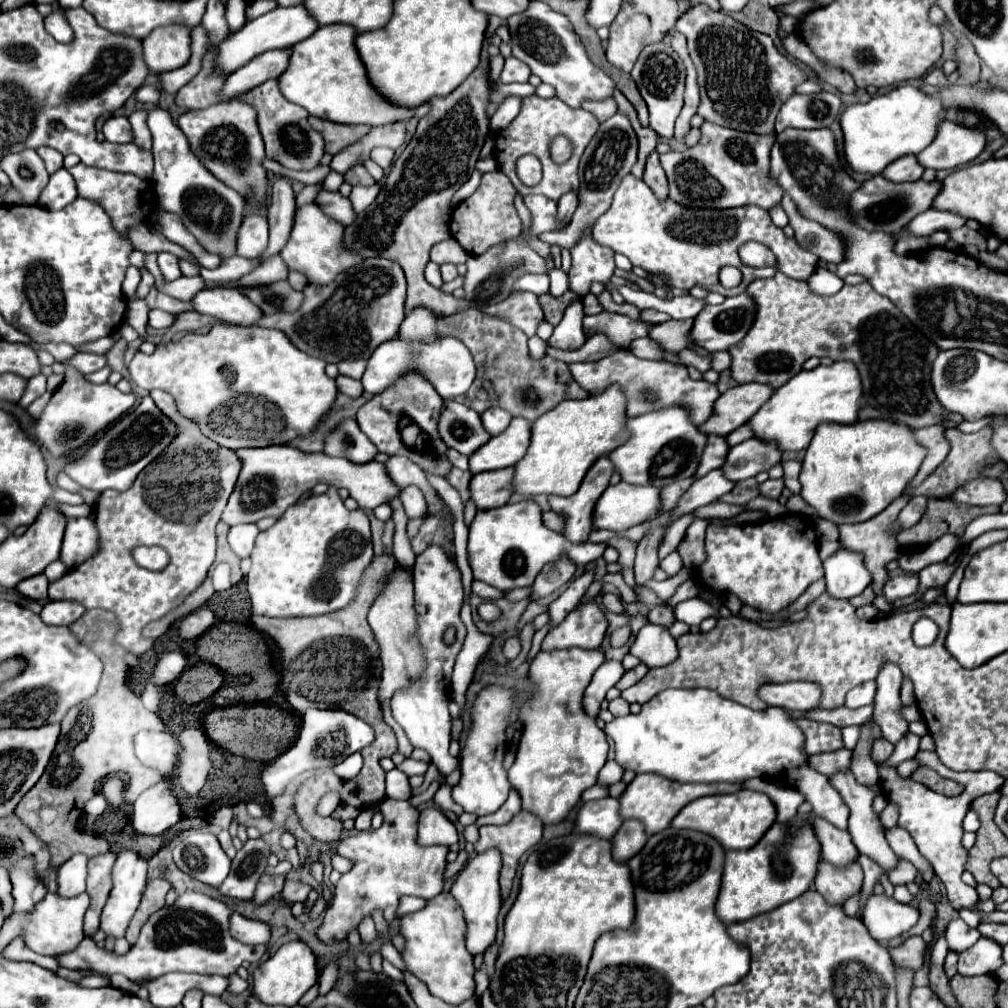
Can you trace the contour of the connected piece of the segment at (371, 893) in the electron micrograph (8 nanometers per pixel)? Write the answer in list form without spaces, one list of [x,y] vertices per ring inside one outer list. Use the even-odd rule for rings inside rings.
[[[385,798],[381,802],[383,826],[369,832],[351,834],[337,844],[337,854],[351,860],[353,868],[341,876],[335,886],[333,900],[325,910],[323,926],[319,928],[319,938],[331,942],[333,938],[345,940],[351,926],[357,926],[363,916],[369,916],[371,910],[381,908],[385,920],[393,922],[397,902],[403,894],[433,898],[443,892],[445,886],[445,868],[447,868],[447,846],[421,846],[417,842],[417,822],[419,810],[409,800]]]

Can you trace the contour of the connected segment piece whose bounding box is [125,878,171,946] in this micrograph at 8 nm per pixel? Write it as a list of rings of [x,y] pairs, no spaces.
[[[151,878],[147,880],[147,886],[145,886],[145,892],[143,892],[143,898],[141,898],[141,904],[127,928],[127,942],[133,946],[137,942],[137,936],[139,936],[139,930],[141,926],[147,922],[147,918],[159,910],[161,906],[165,906],[165,894],[169,890],[169,882],[165,878]]]

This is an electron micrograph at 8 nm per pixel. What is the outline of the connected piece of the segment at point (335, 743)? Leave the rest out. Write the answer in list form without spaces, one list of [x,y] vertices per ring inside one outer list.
[[[309,708],[301,716],[301,728],[297,734],[297,740],[293,746],[275,758],[269,766],[261,772],[261,782],[265,788],[265,794],[269,802],[273,802],[277,796],[281,796],[291,780],[295,780],[305,770],[331,770],[339,762],[343,762],[353,752],[359,752],[369,742],[373,742],[373,728],[361,720],[359,716],[345,712],[345,710],[315,710]]]

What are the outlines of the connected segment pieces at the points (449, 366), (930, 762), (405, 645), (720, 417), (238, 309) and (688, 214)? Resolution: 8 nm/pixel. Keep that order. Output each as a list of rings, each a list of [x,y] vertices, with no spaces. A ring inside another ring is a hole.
[[[437,336],[433,342],[419,342],[419,340],[403,340],[403,338],[391,338],[385,344],[377,346],[377,350],[371,354],[367,362],[367,370],[361,378],[361,384],[365,392],[369,394],[381,394],[391,384],[395,384],[405,374],[417,372],[427,382],[433,384],[437,394],[443,400],[453,400],[455,396],[461,396],[469,390],[473,378],[475,378],[475,364],[469,348],[455,336]]]
[[[919,750],[915,758],[919,760],[919,766],[933,768],[943,778],[951,778],[951,780],[959,782],[963,786],[963,792],[959,796],[953,796],[953,798],[937,794],[937,792],[929,790],[927,786],[923,786],[919,782],[913,782],[911,778],[901,778],[899,772],[893,766],[885,766],[885,764],[879,764],[881,790],[885,792],[885,796],[887,796],[889,802],[893,802],[893,804],[899,806],[897,826],[905,828],[913,836],[919,852],[933,864],[935,874],[939,876],[938,878],[945,884],[945,888],[947,888],[949,904],[955,910],[963,910],[963,908],[975,910],[977,902],[979,902],[977,890],[961,882],[963,864],[965,864],[965,858],[967,858],[967,850],[961,846],[961,836],[963,836],[961,822],[963,822],[963,818],[965,818],[965,814],[969,810],[969,804],[977,796],[998,791],[1005,779],[992,771],[953,772],[947,766],[941,764],[941,760],[937,758],[935,752],[927,752],[927,750]]]
[[[399,564],[395,566],[395,570],[389,574],[389,578],[385,578],[385,586],[379,592],[379,596],[375,598],[375,602],[371,604],[369,612],[367,612],[367,622],[373,630],[375,642],[379,644],[379,658],[381,658],[381,688],[379,688],[379,698],[385,700],[383,706],[383,716],[385,722],[395,730],[397,740],[399,740],[399,752],[409,758],[413,752],[411,742],[405,738],[405,732],[401,730],[401,726],[393,720],[391,710],[389,710],[389,700],[391,696],[409,684],[411,678],[415,678],[421,672],[423,666],[423,658],[421,658],[421,648],[417,646],[413,632],[415,632],[415,610],[413,610],[413,576],[403,570]]]
[[[739,384],[721,394],[715,402],[711,418],[699,426],[703,434],[725,436],[743,426],[773,394],[773,388],[765,384]]]
[[[235,288],[201,290],[191,302],[193,310],[199,314],[207,314],[235,326],[255,326],[263,318],[263,312],[257,310],[257,306],[253,306],[253,302],[249,302],[249,298]]]
[[[631,174],[625,176],[617,188],[611,208],[597,218],[593,226],[593,238],[599,244],[605,244],[627,256],[633,266],[641,266],[653,274],[667,274],[671,288],[691,290],[693,286],[701,286],[723,296],[737,296],[745,292],[749,282],[755,278],[769,278],[775,274],[775,268],[749,268],[741,264],[737,248],[749,240],[769,246],[783,264],[783,274],[795,280],[807,280],[819,262],[819,258],[809,250],[803,250],[795,238],[787,238],[785,232],[771,222],[767,210],[757,206],[739,206],[727,210],[683,210],[683,206],[669,202],[669,198],[659,202],[649,186]],[[723,266],[739,268],[743,272],[743,282],[731,290],[725,290],[719,284],[719,270]]]

